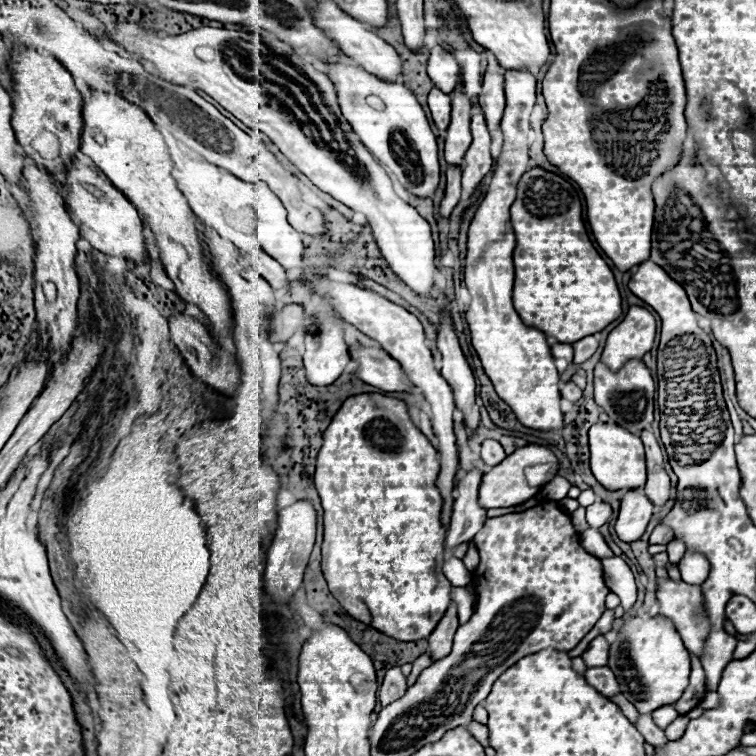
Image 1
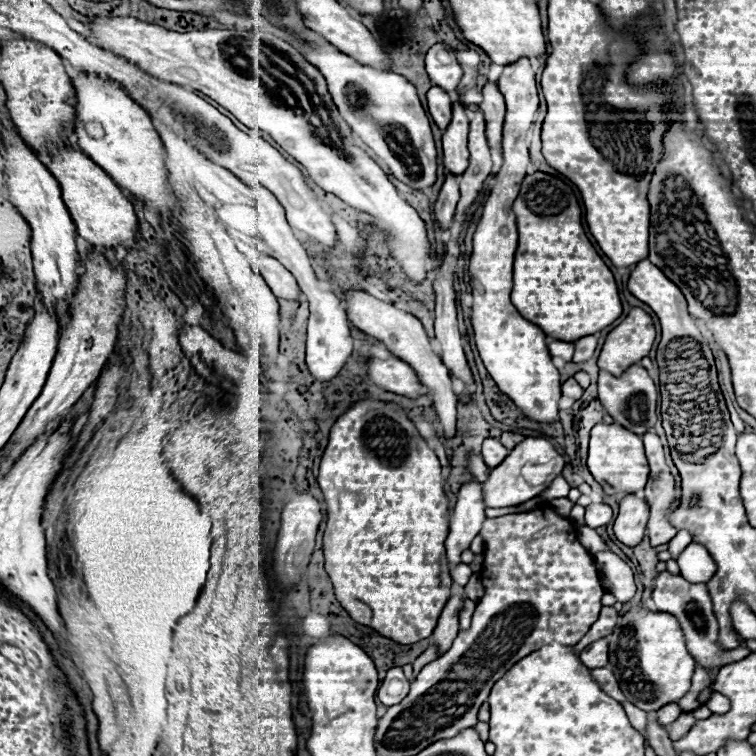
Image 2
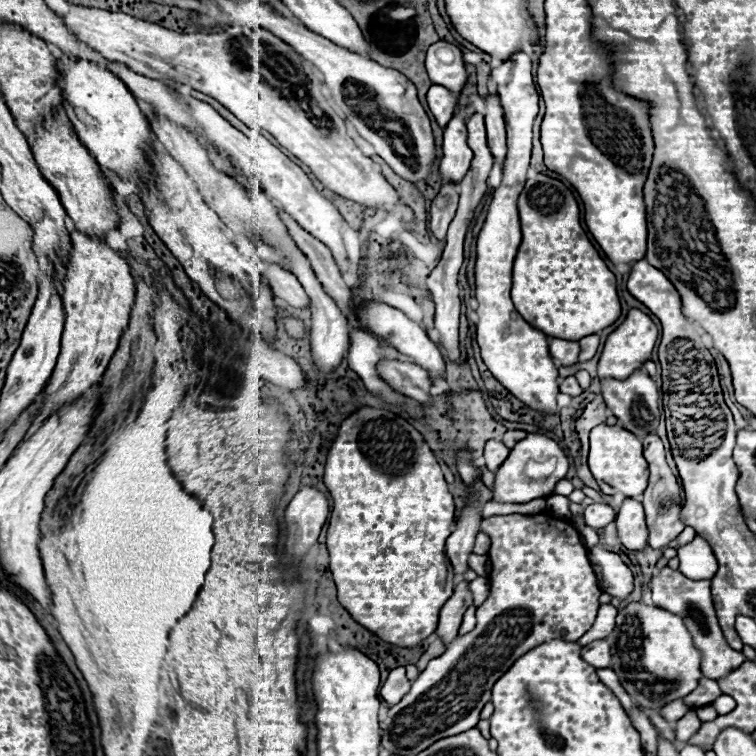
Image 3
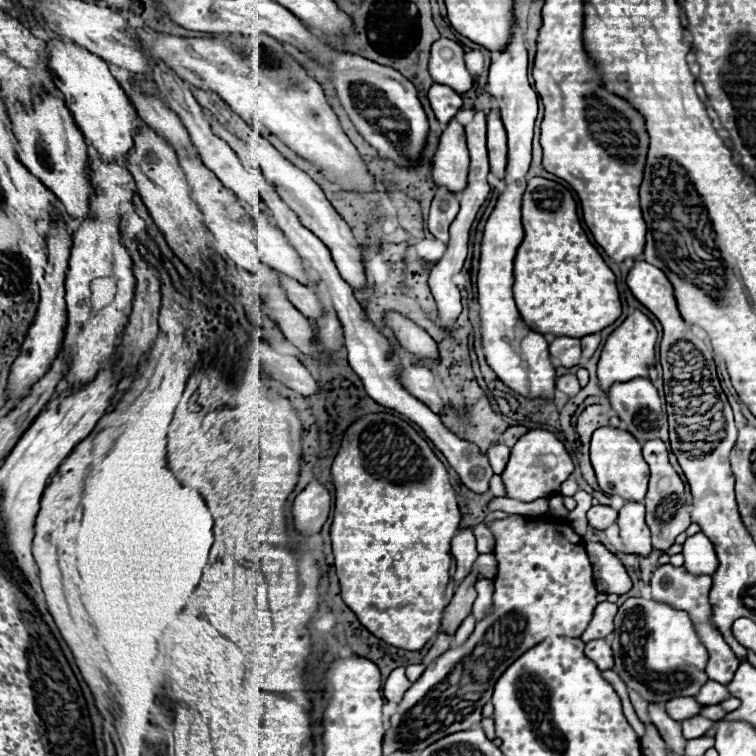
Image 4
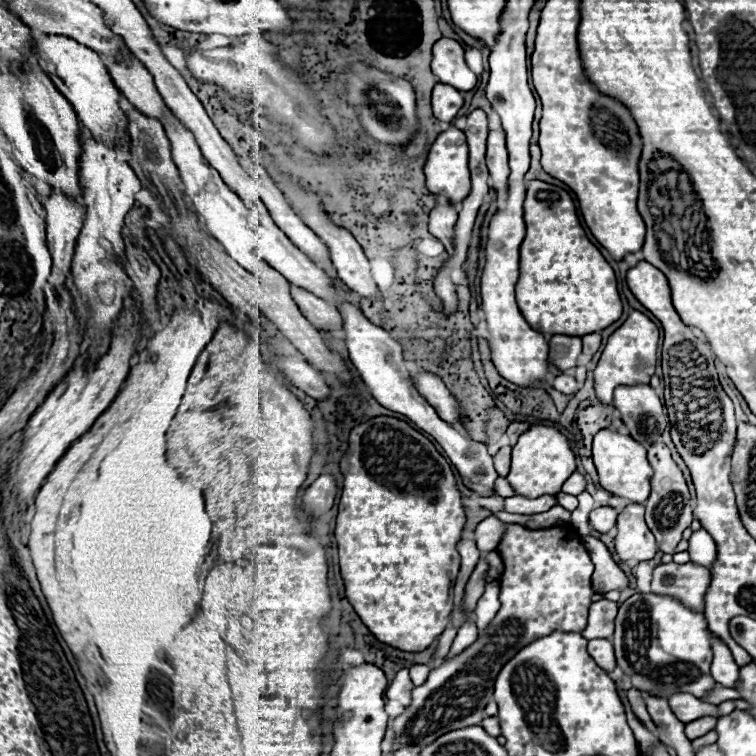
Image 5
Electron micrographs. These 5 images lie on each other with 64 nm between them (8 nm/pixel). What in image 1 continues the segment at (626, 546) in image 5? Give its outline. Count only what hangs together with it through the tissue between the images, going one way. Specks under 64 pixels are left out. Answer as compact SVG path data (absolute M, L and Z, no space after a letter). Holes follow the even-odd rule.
M630 490L622 498L620 506L620 516L616 520L616 534L622 542L636 542L644 534L650 518L652 518L652 508L654 504L644 496L644 492Z

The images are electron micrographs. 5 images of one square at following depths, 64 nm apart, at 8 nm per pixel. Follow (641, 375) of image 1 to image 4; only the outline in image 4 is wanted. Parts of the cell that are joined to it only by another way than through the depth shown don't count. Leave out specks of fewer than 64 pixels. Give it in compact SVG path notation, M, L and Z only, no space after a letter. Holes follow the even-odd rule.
M634 378L630 382L614 384L608 392L608 400L620 420L626 422L628 432L640 442L658 436L658 430L664 422L662 404L648 378Z

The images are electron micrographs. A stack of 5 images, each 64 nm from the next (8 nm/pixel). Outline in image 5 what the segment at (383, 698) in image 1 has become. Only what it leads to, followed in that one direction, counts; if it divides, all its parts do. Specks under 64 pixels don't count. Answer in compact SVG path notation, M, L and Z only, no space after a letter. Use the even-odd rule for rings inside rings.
M402 668L402 670L396 674L394 682L388 686L386 698L388 698L388 700L398 700L398 702L402 702L402 704L406 706L406 704L410 704L410 692L412 692L412 690L414 690L414 684L412 684L412 680L410 680L410 676L408 676L408 670Z

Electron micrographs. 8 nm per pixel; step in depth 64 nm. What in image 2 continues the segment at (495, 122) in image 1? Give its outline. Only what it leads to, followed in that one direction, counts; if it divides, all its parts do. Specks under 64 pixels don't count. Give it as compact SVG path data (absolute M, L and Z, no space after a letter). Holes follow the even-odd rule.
M496 84L484 86L484 102L480 104L480 110L486 116L486 136L490 148L502 150L502 124L504 124L504 96L500 94Z

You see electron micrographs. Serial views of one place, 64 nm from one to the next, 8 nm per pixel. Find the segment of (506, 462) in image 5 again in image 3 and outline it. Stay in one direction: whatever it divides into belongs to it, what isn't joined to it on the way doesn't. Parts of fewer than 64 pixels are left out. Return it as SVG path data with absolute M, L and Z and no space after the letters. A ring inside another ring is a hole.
M488 440L486 442L486 448L484 448L484 458L486 458L486 466L492 470L492 472L498 472L498 468L504 464L504 460L508 458L508 448L498 442L498 440Z

